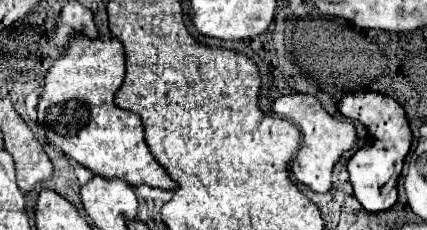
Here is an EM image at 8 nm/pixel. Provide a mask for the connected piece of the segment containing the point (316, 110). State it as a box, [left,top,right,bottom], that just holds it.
[272,94,358,192]

